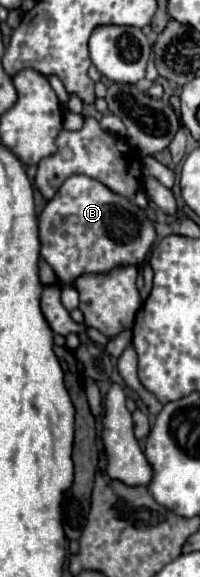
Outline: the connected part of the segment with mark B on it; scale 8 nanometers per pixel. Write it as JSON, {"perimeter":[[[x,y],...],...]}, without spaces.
{"perimeter":[[[71,176],[57,190],[55,198],[47,202],[39,220],[39,240],[41,240],[41,258],[55,270],[61,282],[61,302],[67,310],[73,310],[79,306],[79,294],[73,288],[73,280],[83,272],[109,272],[119,264],[141,266],[145,254],[149,252],[155,240],[155,228],[153,222],[147,218],[145,210],[141,210],[133,200],[127,200],[111,192],[107,186],[89,176]]]}

